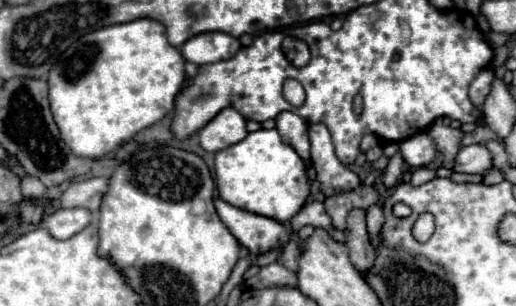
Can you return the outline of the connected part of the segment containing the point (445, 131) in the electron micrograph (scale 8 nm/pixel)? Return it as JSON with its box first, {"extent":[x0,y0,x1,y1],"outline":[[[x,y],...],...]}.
{"extent":[428,121,462,169],"outline":[[[436,121],[428,133],[436,139],[436,145],[442,153],[442,167],[446,169],[452,169],[454,165],[454,157],[458,153],[458,145],[460,145],[460,139],[462,139],[462,131],[458,127],[452,127],[452,125],[444,125],[442,121]]]}

